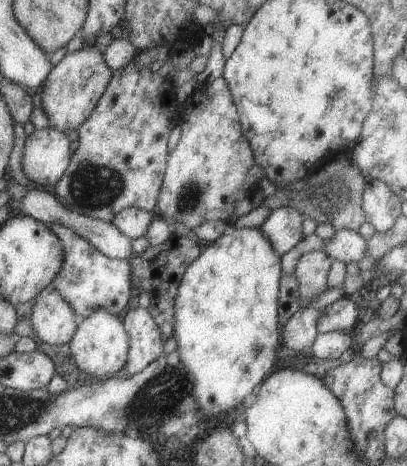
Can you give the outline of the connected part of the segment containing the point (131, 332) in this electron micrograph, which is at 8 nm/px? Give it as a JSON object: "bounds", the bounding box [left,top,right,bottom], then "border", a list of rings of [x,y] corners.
{"bounds":[121,306,170,376],"border":[[[137,306],[127,309],[121,316],[123,328],[128,336],[128,355],[122,374],[133,376],[168,351],[170,346],[161,340],[160,328],[155,324],[147,308]]]}

